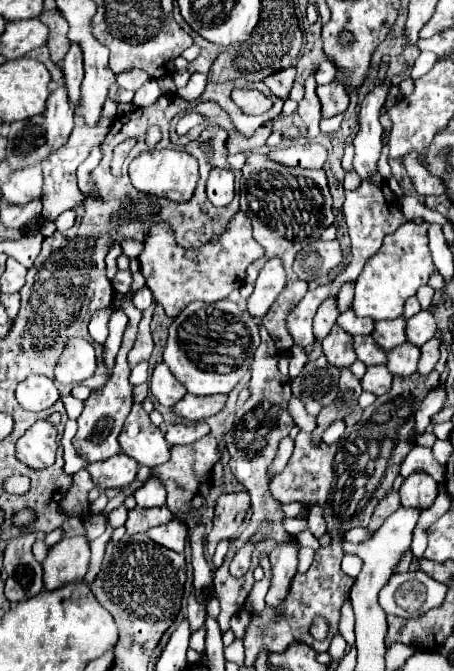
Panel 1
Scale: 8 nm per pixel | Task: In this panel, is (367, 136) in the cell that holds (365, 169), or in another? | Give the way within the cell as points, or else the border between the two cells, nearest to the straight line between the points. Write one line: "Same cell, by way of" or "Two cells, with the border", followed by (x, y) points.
Same cell, by way of (367, 153)

